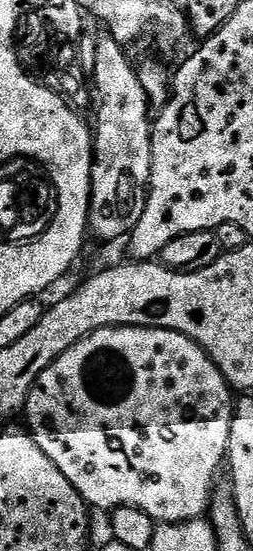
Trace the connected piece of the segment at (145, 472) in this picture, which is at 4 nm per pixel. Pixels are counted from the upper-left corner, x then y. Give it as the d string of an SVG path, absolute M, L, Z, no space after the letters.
M120 325L114 329L100 329L91 336L83 338L75 347L71 347L33 385L29 400L25 402L24 416L29 416L28 432L39 443L39 447L67 475L71 487L79 491L85 504L94 510L138 509L152 521L166 525L177 525L181 521L196 521L210 512L213 504L215 486L218 484L217 472L226 464L229 455L229 440L235 416L235 393L228 379L219 371L215 362L206 355L187 335L170 329L144 329L138 325Z

